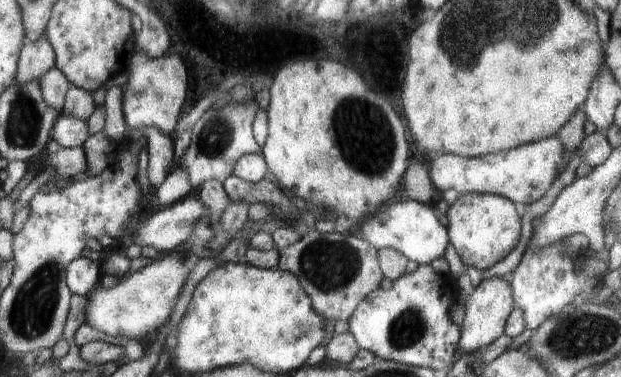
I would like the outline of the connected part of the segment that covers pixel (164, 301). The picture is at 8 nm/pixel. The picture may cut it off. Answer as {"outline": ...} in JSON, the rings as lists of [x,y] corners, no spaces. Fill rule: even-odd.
{"outline":[[[172,253],[133,273],[112,289],[100,286],[88,298],[86,309],[87,324],[111,336],[128,336],[141,340],[149,334],[157,336],[161,326],[167,326],[174,315],[175,306],[189,280],[185,266],[188,254]]]}

